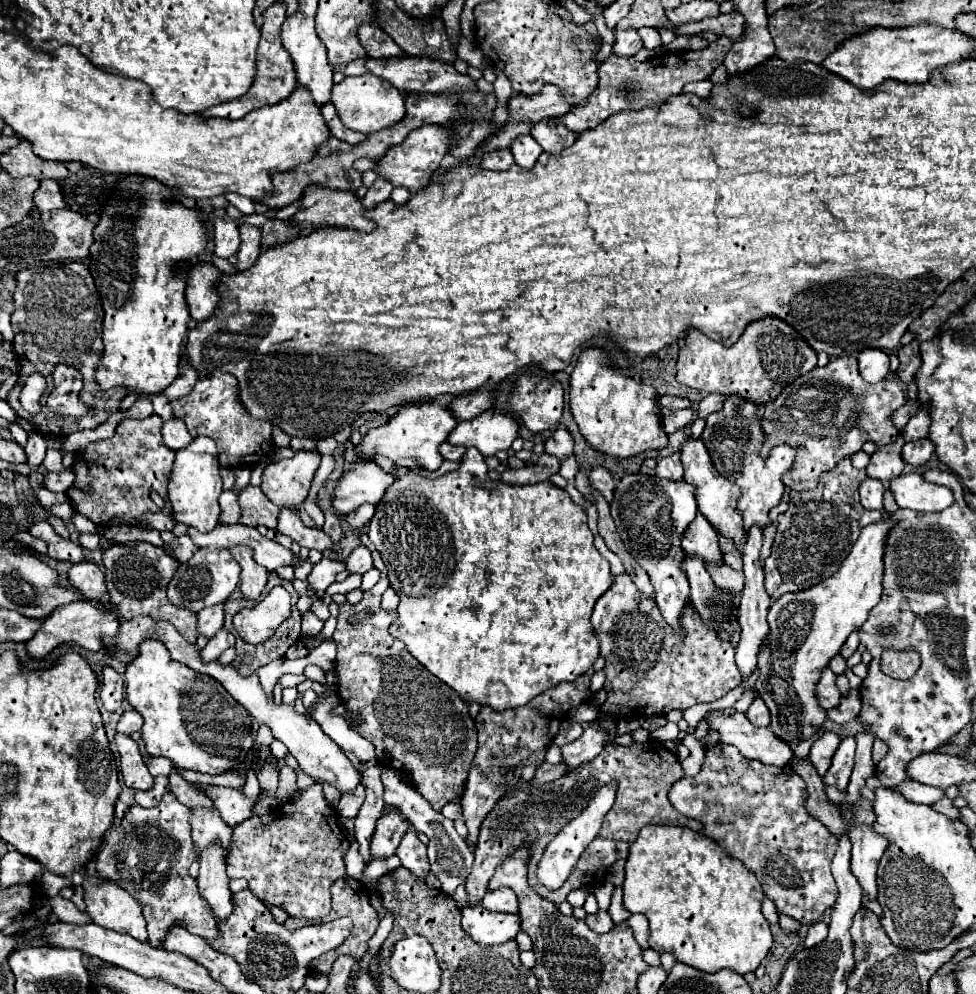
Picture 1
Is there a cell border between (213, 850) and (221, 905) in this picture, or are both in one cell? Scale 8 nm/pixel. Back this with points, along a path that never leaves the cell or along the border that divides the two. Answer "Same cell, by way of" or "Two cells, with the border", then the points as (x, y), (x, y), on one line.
Same cell, by way of (212, 878)

